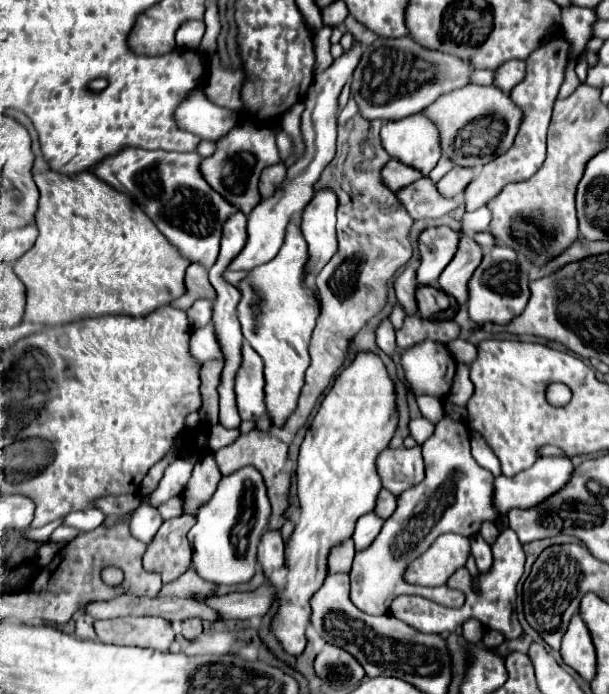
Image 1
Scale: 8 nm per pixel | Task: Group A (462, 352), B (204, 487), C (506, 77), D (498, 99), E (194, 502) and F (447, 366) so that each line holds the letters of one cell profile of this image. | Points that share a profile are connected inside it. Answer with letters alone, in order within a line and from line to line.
A
B E
C
D
F

